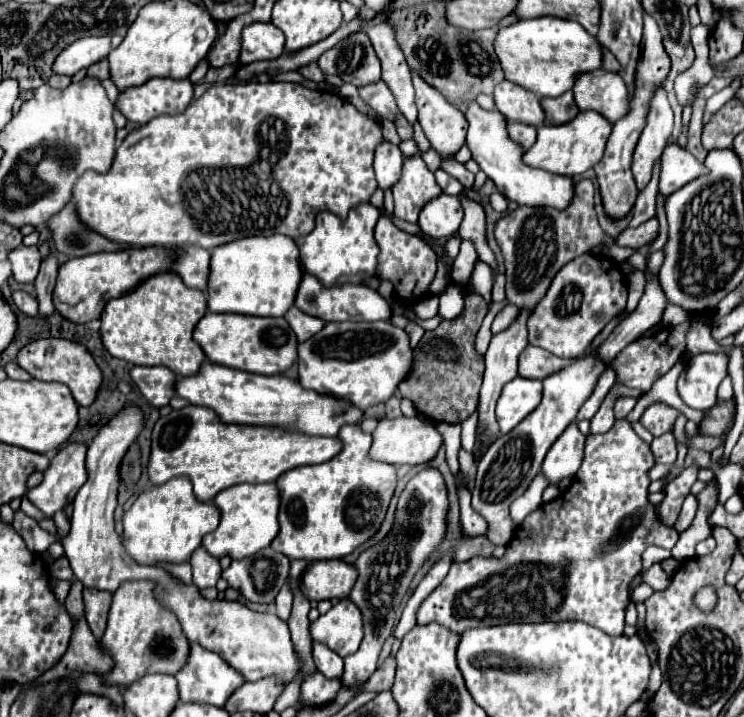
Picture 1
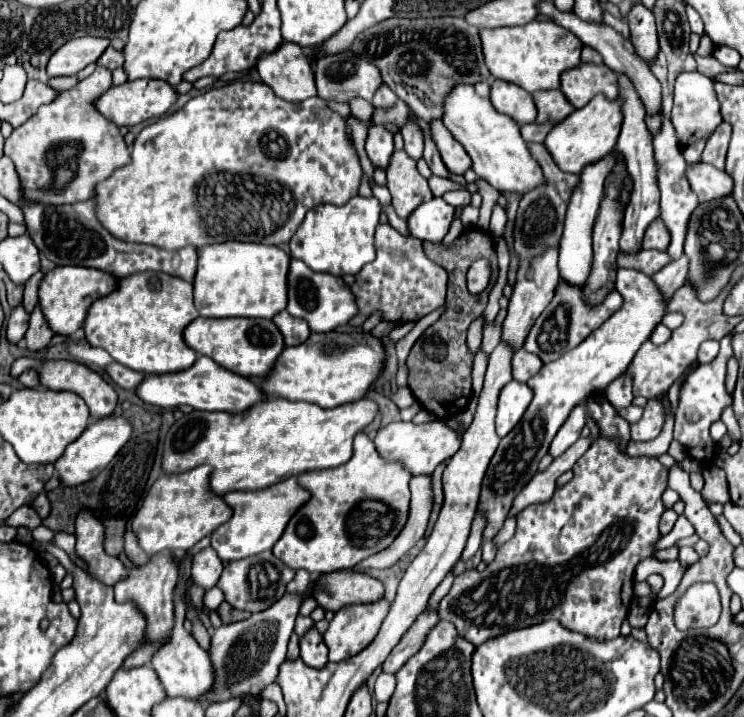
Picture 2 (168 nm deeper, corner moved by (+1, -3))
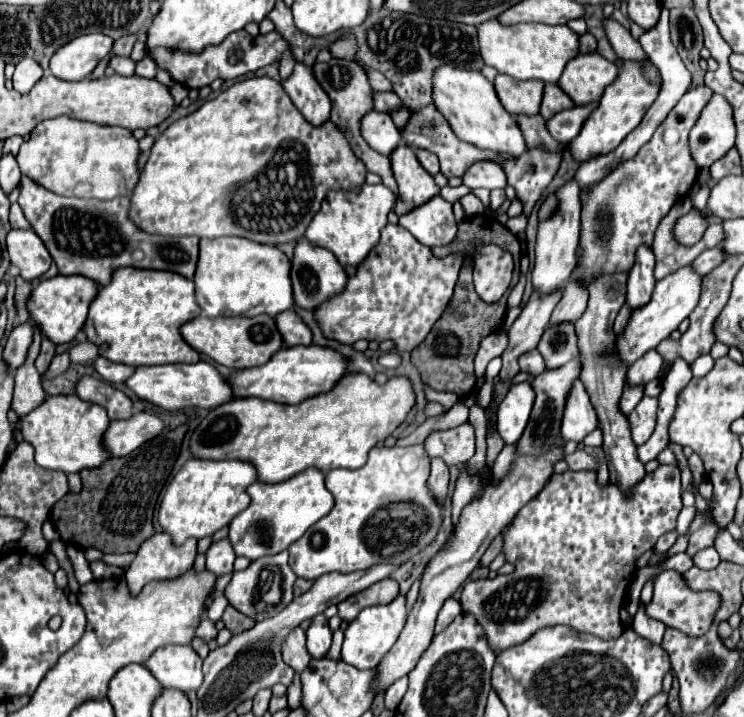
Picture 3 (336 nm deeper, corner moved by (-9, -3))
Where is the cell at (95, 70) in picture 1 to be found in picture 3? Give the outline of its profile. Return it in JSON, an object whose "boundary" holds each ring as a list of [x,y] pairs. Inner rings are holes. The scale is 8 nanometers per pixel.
{"boundary":[[[123,36],[123,38],[115,40],[115,44],[113,44],[113,52],[115,52],[115,56],[129,58],[133,44],[135,44],[135,36]]]}

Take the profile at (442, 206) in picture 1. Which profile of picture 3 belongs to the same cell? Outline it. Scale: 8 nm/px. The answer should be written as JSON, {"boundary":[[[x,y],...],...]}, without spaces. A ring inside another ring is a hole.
{"boundary":[[[435,196],[429,202],[413,208],[409,214],[399,216],[399,224],[429,248],[445,246],[457,234],[451,202],[443,200],[441,196]]]}

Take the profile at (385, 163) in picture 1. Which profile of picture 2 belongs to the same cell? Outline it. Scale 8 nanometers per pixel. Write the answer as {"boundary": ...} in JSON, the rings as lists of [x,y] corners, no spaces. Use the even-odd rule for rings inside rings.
{"boundary":[[[369,124],[365,150],[369,160],[385,170],[389,164],[389,156],[393,154],[393,134],[383,124]]]}

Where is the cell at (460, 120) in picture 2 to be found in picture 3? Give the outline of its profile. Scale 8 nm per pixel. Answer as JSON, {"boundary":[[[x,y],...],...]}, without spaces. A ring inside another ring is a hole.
{"boundary":[[[453,66],[437,68],[433,76],[433,100],[439,112],[443,112],[443,116],[451,124],[455,136],[459,136],[459,140],[469,142],[475,148],[491,150],[497,154],[509,154],[513,158],[521,156],[527,150],[523,132],[519,132],[515,116],[511,116],[503,108],[503,104],[499,104],[493,84],[487,82],[481,72],[459,70]]]}

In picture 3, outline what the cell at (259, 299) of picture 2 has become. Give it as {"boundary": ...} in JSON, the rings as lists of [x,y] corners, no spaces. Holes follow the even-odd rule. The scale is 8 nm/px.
{"boundary":[[[215,238],[199,242],[199,262],[195,272],[195,298],[201,306],[203,316],[277,316],[283,310],[293,308],[293,288],[291,288],[291,260],[275,246],[251,242],[247,238]]]}

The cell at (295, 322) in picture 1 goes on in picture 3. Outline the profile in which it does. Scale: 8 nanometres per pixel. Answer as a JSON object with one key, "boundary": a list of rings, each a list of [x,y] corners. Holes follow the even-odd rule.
{"boundary":[[[293,308],[281,312],[275,320],[277,320],[277,328],[283,336],[283,342],[287,346],[297,346],[297,344],[309,346],[313,342],[313,332],[309,330],[309,326],[299,318],[299,314]]]}

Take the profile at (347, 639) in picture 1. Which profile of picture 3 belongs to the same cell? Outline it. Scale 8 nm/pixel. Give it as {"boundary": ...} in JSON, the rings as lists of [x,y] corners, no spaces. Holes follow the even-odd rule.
{"boundary":[[[397,596],[391,604],[385,606],[371,606],[359,612],[359,616],[349,622],[345,630],[341,660],[355,666],[355,668],[375,668],[379,660],[391,650],[395,640],[399,638],[401,630],[405,626],[405,596]]]}

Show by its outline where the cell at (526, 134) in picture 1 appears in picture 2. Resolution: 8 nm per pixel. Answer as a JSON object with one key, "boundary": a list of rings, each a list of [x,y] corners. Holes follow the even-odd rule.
{"boundary":[[[531,122],[531,124],[521,126],[521,136],[523,136],[527,142],[543,142],[545,136],[551,132],[553,126],[555,126],[555,124],[551,124],[551,122],[545,122],[545,124]]]}

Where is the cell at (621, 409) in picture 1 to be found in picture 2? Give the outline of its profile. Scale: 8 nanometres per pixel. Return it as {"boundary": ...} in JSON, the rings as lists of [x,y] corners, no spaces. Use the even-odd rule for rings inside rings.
{"boundary":[[[623,374],[605,388],[605,398],[613,404],[613,408],[619,408],[619,410],[627,408],[627,406],[631,406],[631,400],[633,400],[631,386],[633,386],[631,376]]]}

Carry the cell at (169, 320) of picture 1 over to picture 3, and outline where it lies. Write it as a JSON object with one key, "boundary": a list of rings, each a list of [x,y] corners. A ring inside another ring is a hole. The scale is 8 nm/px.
{"boundary":[[[119,268],[107,286],[101,286],[97,298],[89,306],[85,336],[97,344],[99,354],[111,362],[121,362],[133,368],[163,366],[163,364],[195,364],[199,352],[185,344],[181,326],[201,314],[195,300],[195,284],[177,272]]]}

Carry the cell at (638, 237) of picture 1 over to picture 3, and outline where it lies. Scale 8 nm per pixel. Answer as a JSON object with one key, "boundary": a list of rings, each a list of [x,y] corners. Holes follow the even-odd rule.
{"boundary":[[[691,210],[689,214],[681,216],[677,222],[675,222],[675,240],[679,240],[679,244],[683,246],[693,246],[705,232],[707,224],[705,220],[701,218],[699,212]]]}

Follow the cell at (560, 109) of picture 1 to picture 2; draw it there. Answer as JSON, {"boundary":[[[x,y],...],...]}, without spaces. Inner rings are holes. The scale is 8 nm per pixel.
{"boundary":[[[561,90],[533,92],[533,98],[537,106],[537,122],[561,122],[575,110]]]}

